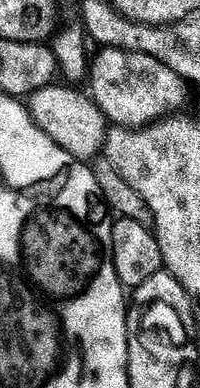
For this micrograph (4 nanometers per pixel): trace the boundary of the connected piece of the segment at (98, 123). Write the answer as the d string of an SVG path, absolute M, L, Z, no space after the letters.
M59 83L38 90L27 97L26 107L35 124L41 128L66 154L76 160L92 162L104 151L104 137L110 127L110 121L92 100L91 95L75 92L72 88L59 88Z

